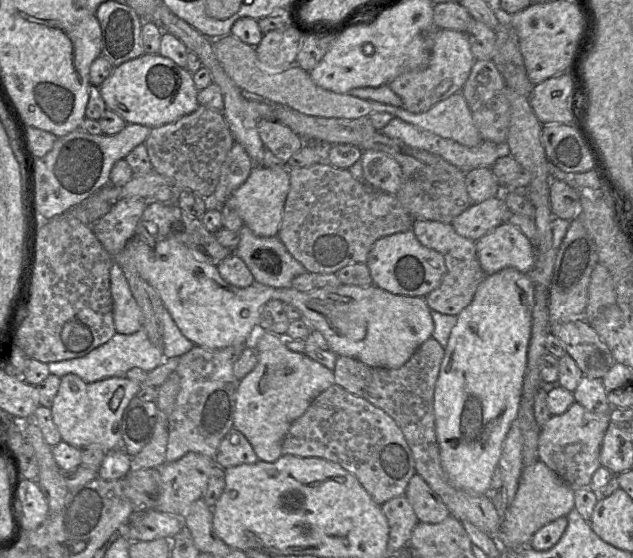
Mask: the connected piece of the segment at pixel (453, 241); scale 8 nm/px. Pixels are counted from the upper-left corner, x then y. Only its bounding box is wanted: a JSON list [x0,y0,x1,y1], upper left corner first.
[411,220,487,316]

